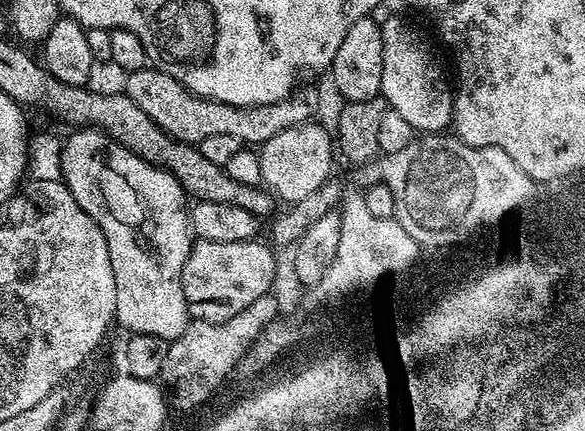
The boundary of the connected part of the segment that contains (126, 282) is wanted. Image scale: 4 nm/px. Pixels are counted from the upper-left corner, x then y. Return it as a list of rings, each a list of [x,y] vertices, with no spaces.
[[[79,127],[62,145],[62,180],[68,186],[72,198],[100,226],[108,242],[108,258],[112,258],[112,274],[116,278],[117,323],[127,328],[127,333],[155,335],[166,341],[180,337],[188,323],[184,286],[176,278],[184,270],[184,262],[190,253],[192,229],[187,212],[188,197],[178,179],[155,164],[136,155],[98,131],[97,128]]]

